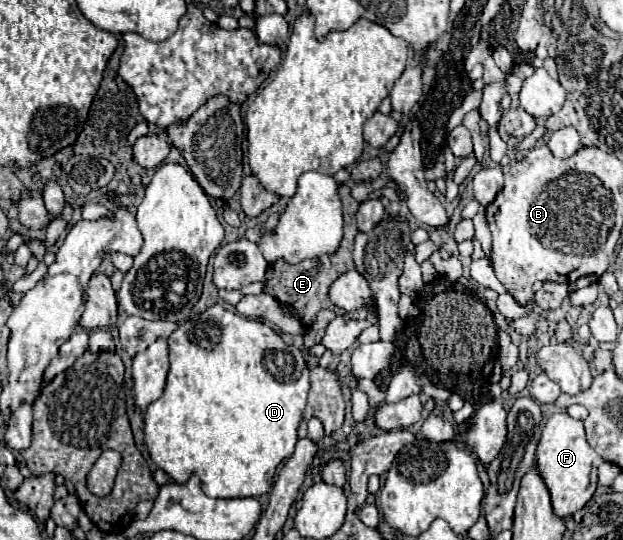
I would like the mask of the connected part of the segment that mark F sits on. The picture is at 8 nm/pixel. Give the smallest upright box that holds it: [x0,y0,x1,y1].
[535,412,603,518]

